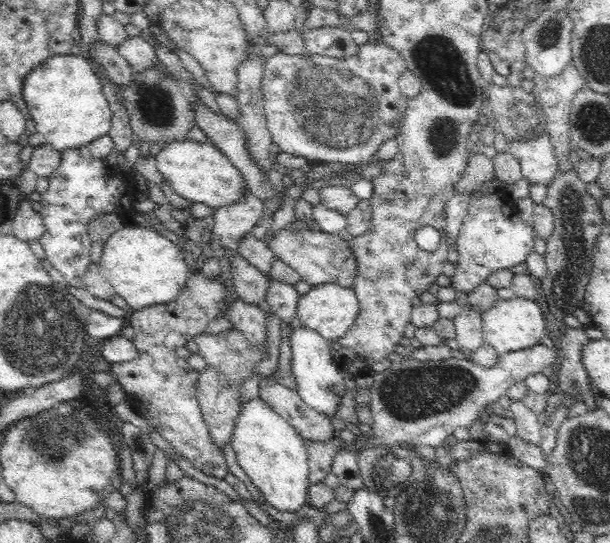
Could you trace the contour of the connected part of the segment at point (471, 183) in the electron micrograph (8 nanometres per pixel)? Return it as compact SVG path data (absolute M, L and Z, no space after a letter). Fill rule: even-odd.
M470 154L467 161L467 169L462 179L456 183L456 194L476 192L486 181L496 179L494 166L490 158L482 154Z

